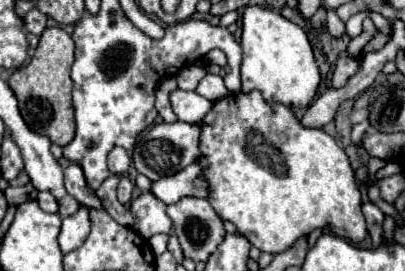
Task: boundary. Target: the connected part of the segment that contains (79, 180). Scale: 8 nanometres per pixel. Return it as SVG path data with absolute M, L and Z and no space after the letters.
M71 164L65 168L65 190L69 196L73 196L77 202L81 202L87 208L95 208L95 210L103 208L97 194L87 186L85 174L77 164Z

